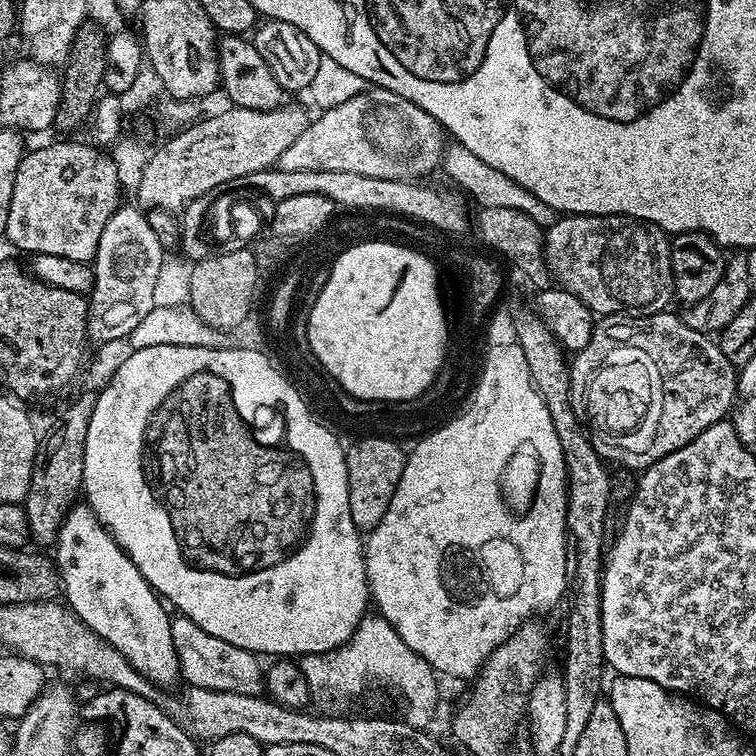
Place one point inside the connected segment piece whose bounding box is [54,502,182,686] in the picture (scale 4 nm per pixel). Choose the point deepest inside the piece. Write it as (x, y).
(101, 584)

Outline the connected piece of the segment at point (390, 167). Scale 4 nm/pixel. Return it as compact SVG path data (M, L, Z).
M368 86L348 102L325 108L319 115L283 151L280 170L350 171L370 178L415 181L441 167L446 147L444 129L426 110L394 90Z

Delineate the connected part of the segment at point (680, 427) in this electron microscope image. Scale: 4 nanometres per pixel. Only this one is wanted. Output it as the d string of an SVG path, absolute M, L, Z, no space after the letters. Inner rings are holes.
M671 311L655 312L653 316L609 314L597 319L590 342L571 357L568 369L570 398L577 418L605 449L617 448L633 456L640 466L653 464L686 446L702 430L725 419L736 402L738 370L722 354L719 343L690 327L683 315L675 316Z

